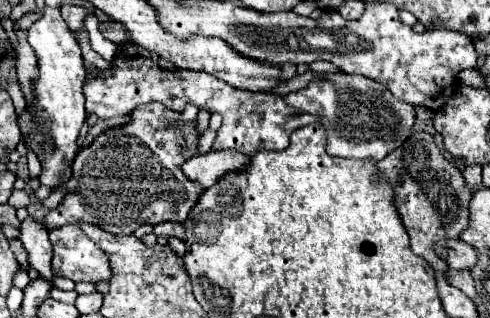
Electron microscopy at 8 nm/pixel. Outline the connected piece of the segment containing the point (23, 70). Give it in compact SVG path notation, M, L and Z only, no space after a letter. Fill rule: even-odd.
M16 32L20 46L16 48L18 52L18 82L24 92L24 96L30 100L32 98L32 80L36 80L36 56L26 42L26 32Z

